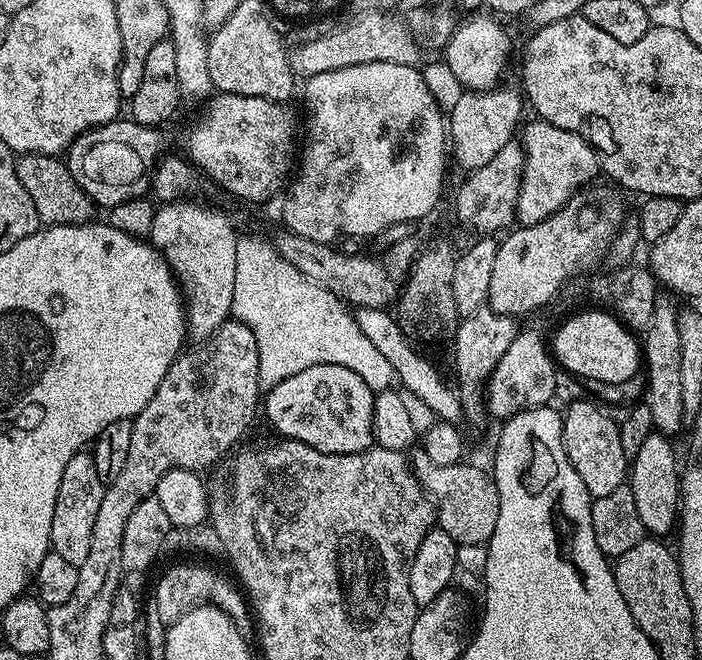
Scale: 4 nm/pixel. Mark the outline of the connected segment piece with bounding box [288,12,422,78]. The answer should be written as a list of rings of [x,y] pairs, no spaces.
[[[387,12],[364,16],[364,20],[356,20],[352,28],[344,28],[340,36],[322,38],[317,35],[314,41],[297,43],[288,57],[293,74],[298,78],[307,78],[314,74],[326,74],[326,70],[342,70],[346,66],[358,66],[366,62],[419,65],[422,45],[416,41],[407,23],[403,19],[395,20],[394,17]]]

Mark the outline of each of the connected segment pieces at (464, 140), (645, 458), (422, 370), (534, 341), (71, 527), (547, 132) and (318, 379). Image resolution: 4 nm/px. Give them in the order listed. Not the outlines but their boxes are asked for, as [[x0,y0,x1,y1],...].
[[446,87,526,173],[630,434,681,538],[353,307,463,423],[486,331,558,422],[50,450,106,565],[516,118,600,225],[262,364,376,454]]

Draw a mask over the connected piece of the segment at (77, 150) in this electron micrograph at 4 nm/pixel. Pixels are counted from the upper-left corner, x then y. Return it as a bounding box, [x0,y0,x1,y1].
[66,118,162,210]

